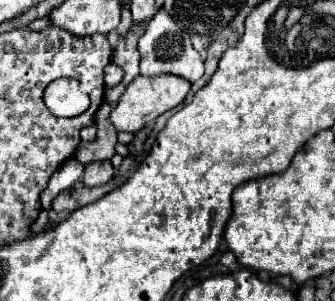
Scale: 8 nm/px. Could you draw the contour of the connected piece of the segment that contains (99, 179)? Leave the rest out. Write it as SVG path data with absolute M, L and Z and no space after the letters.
M109 160L91 162L91 164L85 166L81 180L83 180L85 186L101 186L101 184L107 184L113 178L113 174L115 174L115 170L113 170Z

